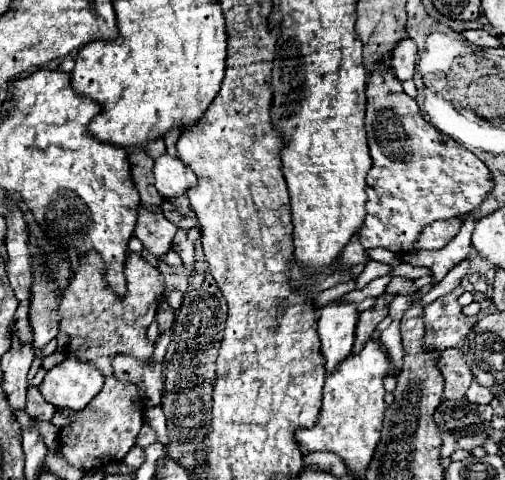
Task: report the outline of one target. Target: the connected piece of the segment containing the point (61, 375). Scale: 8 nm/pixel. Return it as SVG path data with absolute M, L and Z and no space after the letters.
M68 350L64 360L46 372L38 390L56 408L82 410L100 392L102 384L100 370L92 362L80 360L76 350Z

